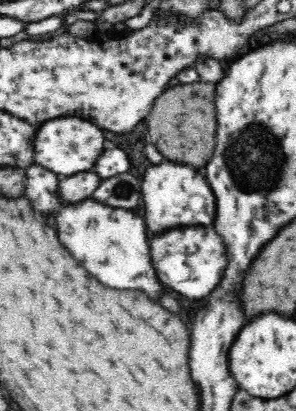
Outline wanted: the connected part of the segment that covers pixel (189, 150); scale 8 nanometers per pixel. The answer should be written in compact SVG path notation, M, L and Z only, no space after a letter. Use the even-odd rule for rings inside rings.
M199 80L191 84L173 83L155 99L146 116L147 128L153 144L157 144L165 160L169 158L173 162L177 160L179 164L185 162L185 165L193 164L195 168L197 166L205 168L215 146L217 124L215 93L215 83Z

